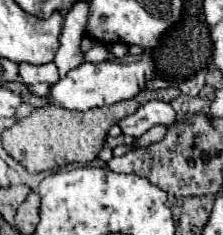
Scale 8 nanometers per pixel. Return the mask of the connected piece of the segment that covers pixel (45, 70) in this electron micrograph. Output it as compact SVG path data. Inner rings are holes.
M19 63L19 77L27 85L37 85L37 83L57 83L59 73L55 63L47 65L29 65L29 63Z

